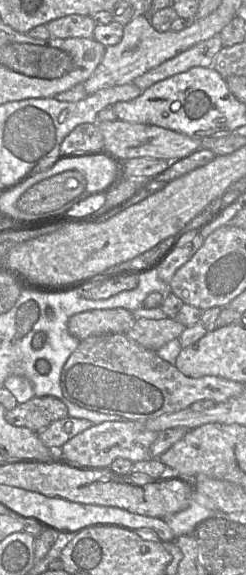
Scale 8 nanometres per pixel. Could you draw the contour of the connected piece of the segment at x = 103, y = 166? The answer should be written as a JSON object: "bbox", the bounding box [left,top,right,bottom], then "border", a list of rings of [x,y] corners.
{"bbox":[22,155,123,193],"border":[[[98,155],[64,159],[53,168],[34,174],[22,186],[25,186],[27,190],[42,180],[69,170],[77,170],[84,175],[86,178],[86,191],[89,193],[106,190],[119,181],[123,175],[122,166],[118,161],[108,156]]]}

